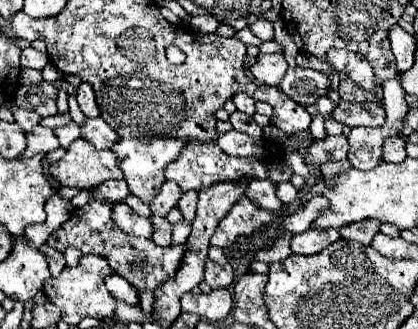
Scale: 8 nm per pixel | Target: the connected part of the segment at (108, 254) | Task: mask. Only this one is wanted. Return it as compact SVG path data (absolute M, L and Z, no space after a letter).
M97 200L85 204L83 208L75 208L73 216L65 224L61 224L61 228L53 232L53 236L49 236L47 244L57 252L65 252L65 248L75 246L83 254L97 254L105 258L119 276L135 284L135 288L149 292L155 292L161 284L165 284L165 280L169 280L169 276L173 276L173 272L177 272L177 264L181 264L181 256L185 254L185 244L161 248L149 238L137 238L117 230L117 226L113 224L113 204Z

